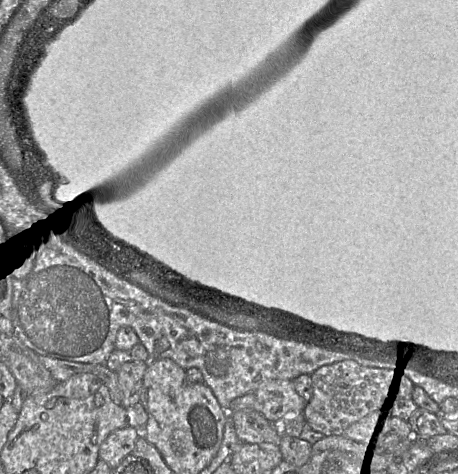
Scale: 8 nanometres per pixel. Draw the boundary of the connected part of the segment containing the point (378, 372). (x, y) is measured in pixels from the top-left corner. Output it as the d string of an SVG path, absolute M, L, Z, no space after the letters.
M342 360L324 365L311 374L312 398L303 415L306 423L323 435L343 434L353 423L384 407L404 402L406 378L387 368L368 367L355 360Z

